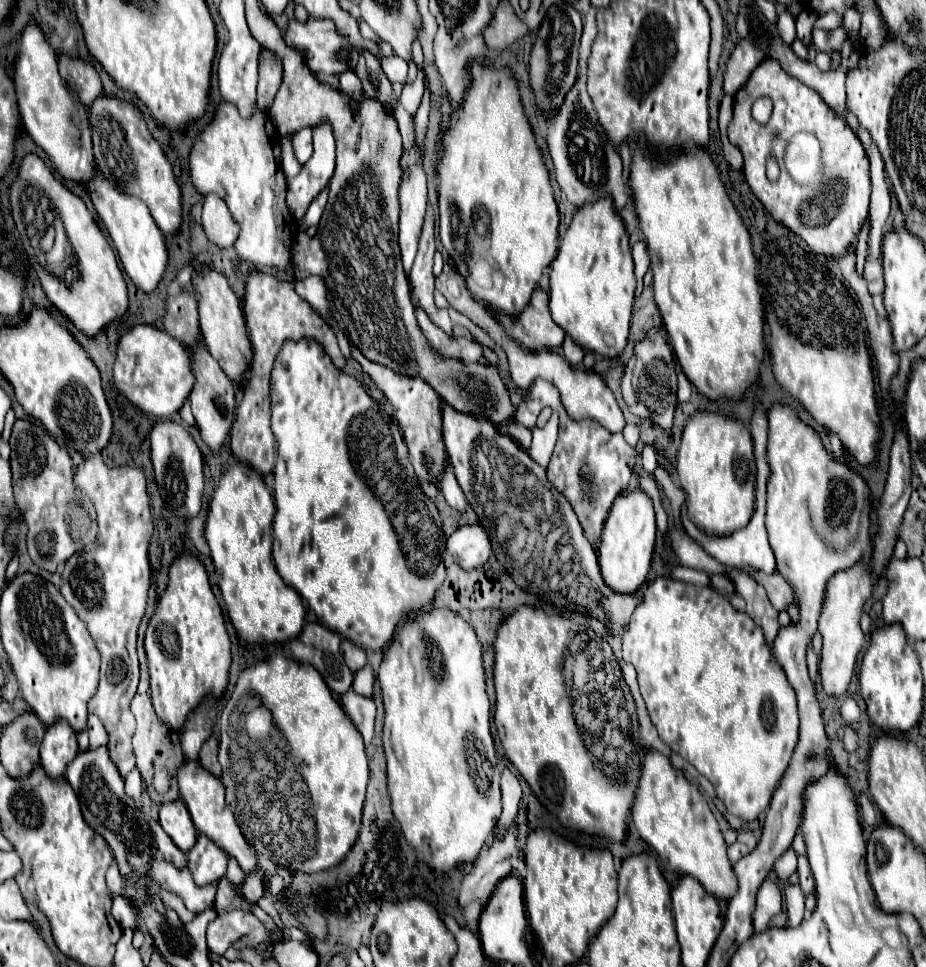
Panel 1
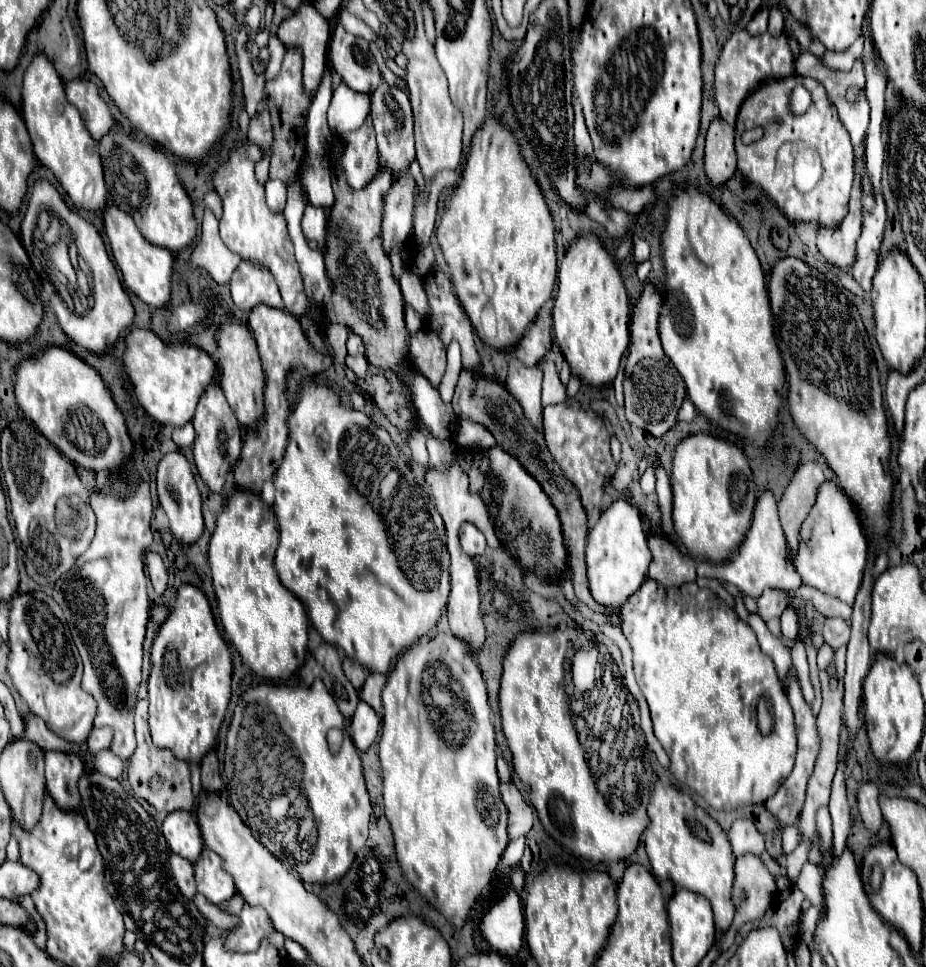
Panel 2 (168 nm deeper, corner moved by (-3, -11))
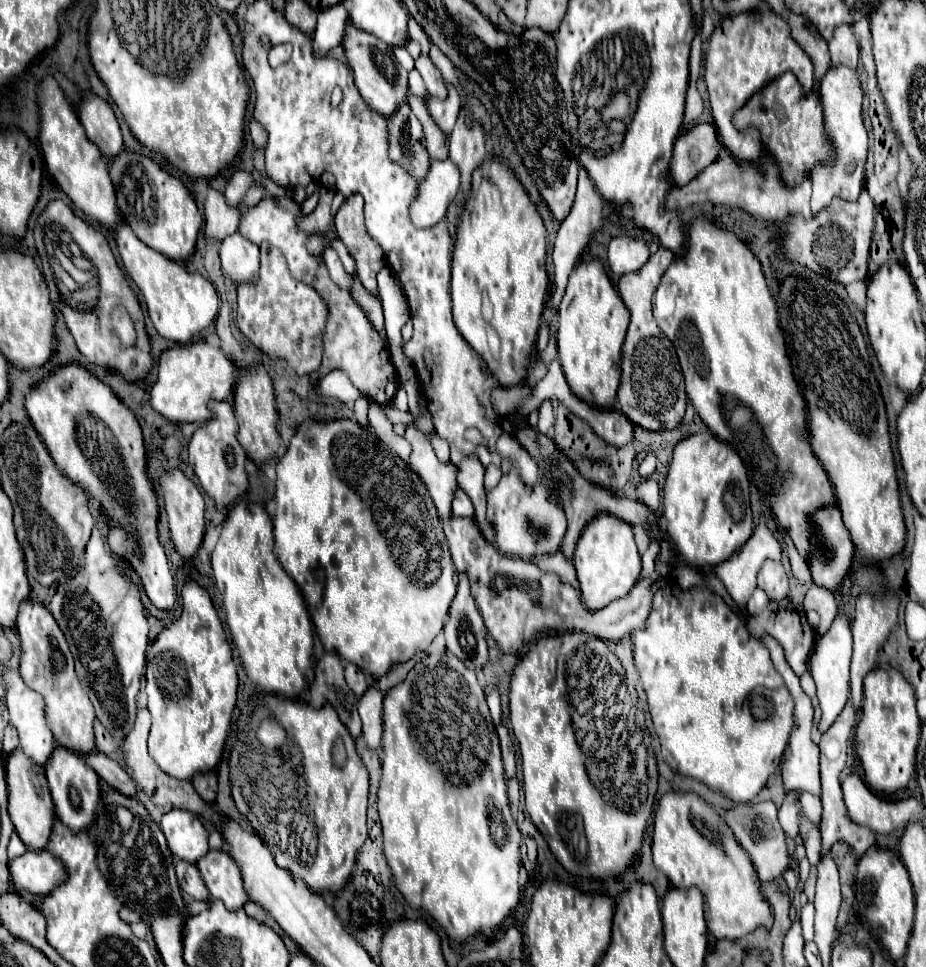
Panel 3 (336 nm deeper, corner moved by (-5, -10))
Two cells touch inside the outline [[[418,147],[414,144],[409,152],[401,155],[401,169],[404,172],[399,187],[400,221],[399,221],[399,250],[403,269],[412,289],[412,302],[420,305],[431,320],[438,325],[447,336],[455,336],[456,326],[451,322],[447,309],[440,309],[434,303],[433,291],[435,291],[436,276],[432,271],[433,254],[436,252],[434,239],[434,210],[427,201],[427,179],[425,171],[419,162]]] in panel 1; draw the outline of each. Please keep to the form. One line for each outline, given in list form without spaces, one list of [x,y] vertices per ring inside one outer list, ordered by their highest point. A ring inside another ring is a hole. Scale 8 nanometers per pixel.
[[[414,144],[409,152],[401,155],[404,172],[399,187],[400,221],[399,250],[406,275],[411,273],[419,247],[427,204],[427,179],[419,162],[418,147]]]
[[[427,202],[423,220],[423,227],[419,237],[419,247],[408,275],[410,289],[412,289],[412,302],[420,305],[424,312],[431,317],[431,320],[438,325],[447,336],[455,336],[456,326],[451,322],[447,309],[440,309],[434,303],[433,291],[435,291],[436,276],[432,271],[433,254],[436,252],[434,239],[434,210]]]

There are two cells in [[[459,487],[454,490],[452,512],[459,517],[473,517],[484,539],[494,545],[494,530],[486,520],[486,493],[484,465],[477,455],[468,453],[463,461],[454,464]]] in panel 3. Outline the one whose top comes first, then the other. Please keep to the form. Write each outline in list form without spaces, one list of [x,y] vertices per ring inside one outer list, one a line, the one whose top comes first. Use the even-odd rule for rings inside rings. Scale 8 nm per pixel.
[[[468,453],[463,461],[454,464],[457,470],[457,481],[459,487],[470,498],[474,505],[474,519],[478,524],[484,539],[494,545],[494,530],[490,522],[486,520],[486,493],[484,487],[484,465],[480,463],[477,455]]]
[[[457,487],[457,489],[454,490],[452,498],[452,512],[455,515],[459,515],[459,517],[471,516],[474,518],[474,505],[462,487]]]

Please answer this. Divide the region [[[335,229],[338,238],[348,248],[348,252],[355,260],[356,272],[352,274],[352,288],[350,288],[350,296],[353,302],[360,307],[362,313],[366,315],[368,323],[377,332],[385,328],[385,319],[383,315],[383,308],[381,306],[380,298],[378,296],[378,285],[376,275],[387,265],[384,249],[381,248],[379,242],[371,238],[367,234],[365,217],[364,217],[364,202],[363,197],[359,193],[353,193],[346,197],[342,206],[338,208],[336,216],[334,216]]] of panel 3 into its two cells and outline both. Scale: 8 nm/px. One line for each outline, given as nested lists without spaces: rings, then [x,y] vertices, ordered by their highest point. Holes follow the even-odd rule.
[[[353,193],[346,197],[334,216],[338,238],[355,260],[356,272],[366,290],[378,296],[376,275],[387,265],[384,249],[367,234],[363,197]]]
[[[352,274],[352,288],[349,292],[353,302],[360,307],[362,313],[366,315],[368,323],[377,332],[385,328],[385,319],[380,298],[364,288],[357,274]]]

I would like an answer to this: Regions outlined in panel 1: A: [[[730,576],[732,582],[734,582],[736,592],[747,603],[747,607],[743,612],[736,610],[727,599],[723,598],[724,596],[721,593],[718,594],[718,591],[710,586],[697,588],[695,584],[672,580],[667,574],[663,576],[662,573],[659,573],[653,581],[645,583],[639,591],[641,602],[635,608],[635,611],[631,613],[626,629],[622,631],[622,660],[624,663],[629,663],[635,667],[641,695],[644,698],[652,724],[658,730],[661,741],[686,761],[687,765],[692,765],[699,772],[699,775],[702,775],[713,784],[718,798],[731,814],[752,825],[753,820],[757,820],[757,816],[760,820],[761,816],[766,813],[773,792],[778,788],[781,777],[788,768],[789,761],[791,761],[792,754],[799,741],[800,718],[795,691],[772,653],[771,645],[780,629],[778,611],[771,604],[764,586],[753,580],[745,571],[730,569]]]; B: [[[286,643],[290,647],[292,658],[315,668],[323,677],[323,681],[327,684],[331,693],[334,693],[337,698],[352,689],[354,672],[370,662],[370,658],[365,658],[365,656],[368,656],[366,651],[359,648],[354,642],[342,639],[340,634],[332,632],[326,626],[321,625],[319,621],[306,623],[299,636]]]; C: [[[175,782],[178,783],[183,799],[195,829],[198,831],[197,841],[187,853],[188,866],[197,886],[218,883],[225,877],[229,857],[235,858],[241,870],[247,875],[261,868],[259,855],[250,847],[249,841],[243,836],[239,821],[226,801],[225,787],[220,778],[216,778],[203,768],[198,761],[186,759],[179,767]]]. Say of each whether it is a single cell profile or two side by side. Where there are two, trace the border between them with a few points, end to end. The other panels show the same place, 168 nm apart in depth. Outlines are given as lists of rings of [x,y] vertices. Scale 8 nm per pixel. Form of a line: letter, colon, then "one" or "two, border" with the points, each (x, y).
A: two, border (743, 611), (762, 630), (765, 640), (770, 646)
B: two, border (342, 639), (339, 644), (341, 655), (344, 663), (353, 672)
C: two, border (198, 834), (203, 833), (206, 835), (229, 856)

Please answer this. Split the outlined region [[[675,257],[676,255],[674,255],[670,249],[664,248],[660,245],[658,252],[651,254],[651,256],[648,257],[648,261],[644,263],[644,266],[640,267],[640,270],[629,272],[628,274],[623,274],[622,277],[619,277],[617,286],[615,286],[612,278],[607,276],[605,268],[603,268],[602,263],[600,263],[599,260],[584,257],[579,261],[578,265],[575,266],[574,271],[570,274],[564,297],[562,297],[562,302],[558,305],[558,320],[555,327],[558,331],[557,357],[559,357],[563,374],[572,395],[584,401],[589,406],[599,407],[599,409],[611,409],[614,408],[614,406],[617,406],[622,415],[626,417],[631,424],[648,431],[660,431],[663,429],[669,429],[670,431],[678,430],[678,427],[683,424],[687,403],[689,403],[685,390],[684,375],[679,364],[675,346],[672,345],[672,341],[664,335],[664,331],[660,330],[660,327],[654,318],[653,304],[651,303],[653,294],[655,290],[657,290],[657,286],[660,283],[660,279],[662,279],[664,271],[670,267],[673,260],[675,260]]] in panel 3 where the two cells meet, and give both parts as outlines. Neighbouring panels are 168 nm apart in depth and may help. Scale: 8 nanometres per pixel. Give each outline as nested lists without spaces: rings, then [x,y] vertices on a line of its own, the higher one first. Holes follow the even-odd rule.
[[[660,245],[658,252],[651,254],[648,257],[648,261],[644,263],[644,266],[640,267],[640,270],[623,274],[622,277],[619,277],[616,286],[622,301],[628,307],[629,311],[629,324],[622,348],[621,380],[617,393],[616,406],[631,424],[648,431],[660,431],[663,429],[669,429],[670,431],[678,430],[678,427],[683,424],[687,403],[689,403],[685,390],[684,375],[679,364],[675,346],[664,335],[664,331],[660,330],[654,318],[653,304],[651,303],[653,294],[657,290],[664,271],[670,267],[675,257],[676,255],[670,249]]]
[[[584,257],[575,266],[557,314],[557,357],[572,395],[592,407],[614,408],[629,311],[599,260]]]

